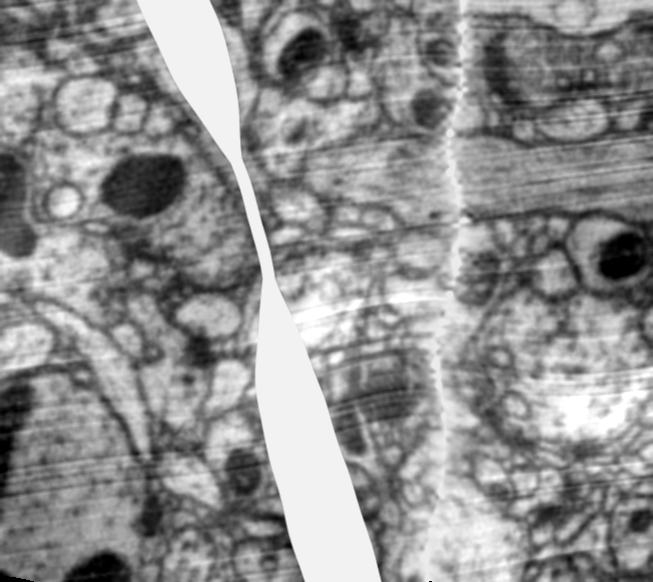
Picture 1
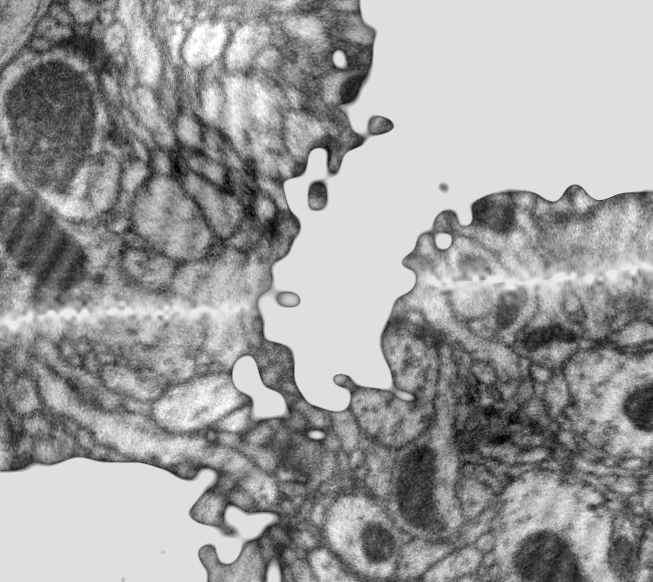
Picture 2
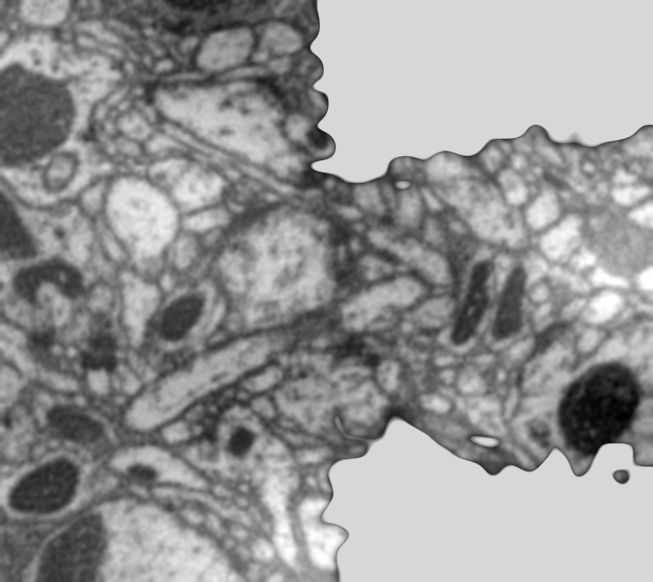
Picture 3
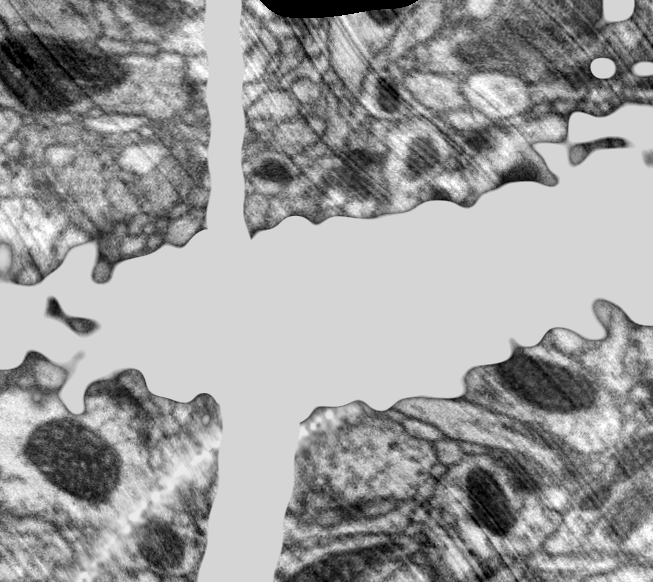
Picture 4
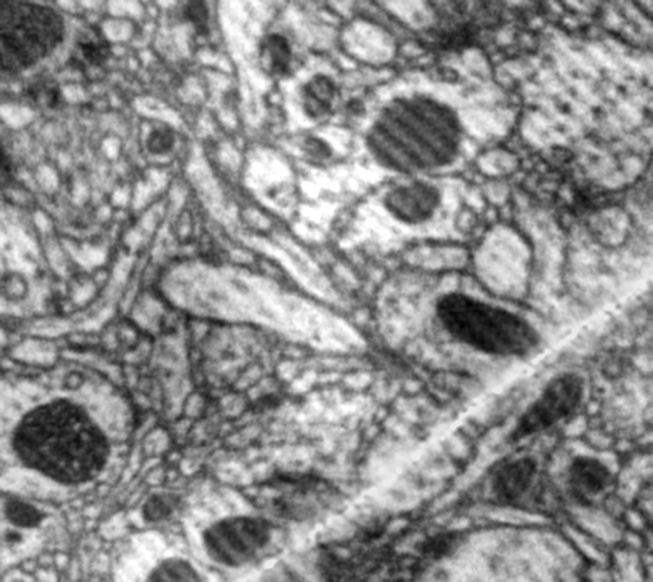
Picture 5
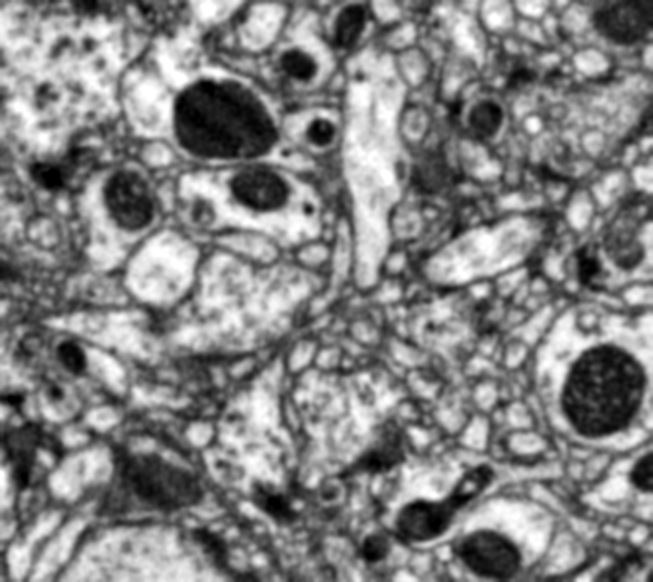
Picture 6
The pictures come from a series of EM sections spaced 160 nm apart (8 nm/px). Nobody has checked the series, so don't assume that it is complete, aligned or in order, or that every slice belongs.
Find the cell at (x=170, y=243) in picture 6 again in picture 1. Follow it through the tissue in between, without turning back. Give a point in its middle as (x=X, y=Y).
(x=85, y=106)

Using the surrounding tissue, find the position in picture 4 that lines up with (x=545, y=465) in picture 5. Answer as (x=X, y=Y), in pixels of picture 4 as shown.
(x=640, y=519)

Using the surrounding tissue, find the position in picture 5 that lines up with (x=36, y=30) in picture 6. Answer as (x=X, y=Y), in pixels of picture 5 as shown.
(x=622, y=54)

